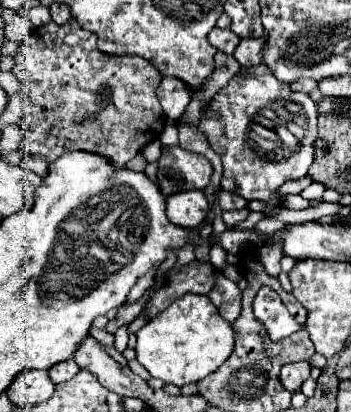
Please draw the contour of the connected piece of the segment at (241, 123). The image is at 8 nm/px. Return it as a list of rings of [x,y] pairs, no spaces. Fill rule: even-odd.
[[[259,64],[259,66],[251,66],[251,68],[241,68],[229,80],[229,84],[215,94],[209,108],[211,108],[211,112],[217,112],[219,116],[215,116],[215,118],[203,116],[199,130],[207,136],[209,144],[223,160],[223,180],[221,180],[223,190],[239,194],[245,200],[269,202],[281,184],[285,184],[287,180],[303,178],[307,174],[309,166],[313,164],[313,142],[317,140],[317,106],[303,92],[291,92],[287,96],[285,84],[281,84],[275,78],[275,74],[269,70],[269,66]],[[281,98],[297,102],[303,108],[305,118],[307,118],[307,130],[299,142],[299,148],[295,152],[291,152],[287,158],[261,158],[261,156],[257,156],[257,150],[253,150],[253,146],[249,144],[251,122],[259,114],[261,108],[265,108],[273,100],[281,100]]]

